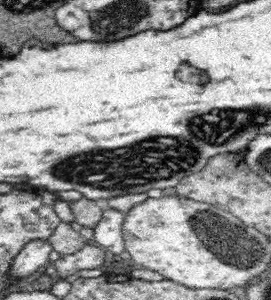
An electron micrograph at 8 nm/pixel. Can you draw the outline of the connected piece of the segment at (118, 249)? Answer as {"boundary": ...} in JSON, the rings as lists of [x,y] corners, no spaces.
{"boundary":[[[109,209],[103,212],[99,224],[94,227],[94,240],[103,249],[111,251],[112,254],[121,255],[125,250],[122,235],[122,224],[126,215]]]}

